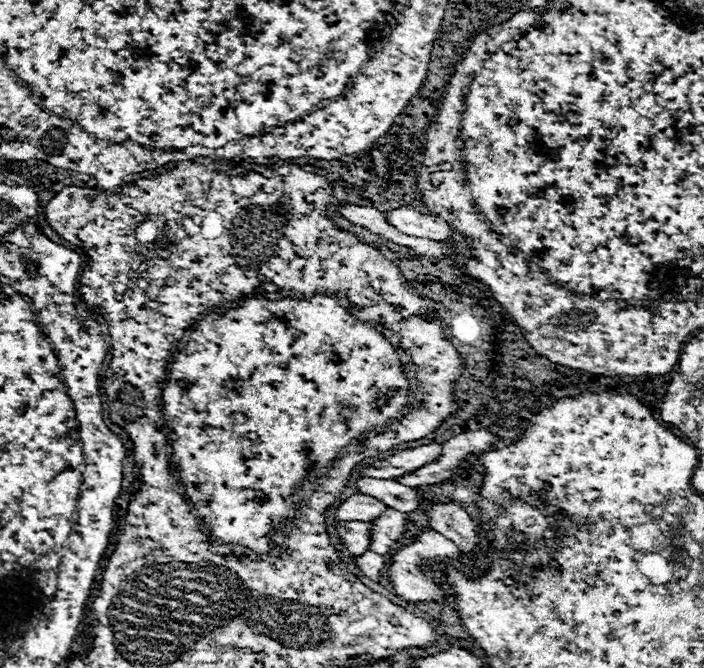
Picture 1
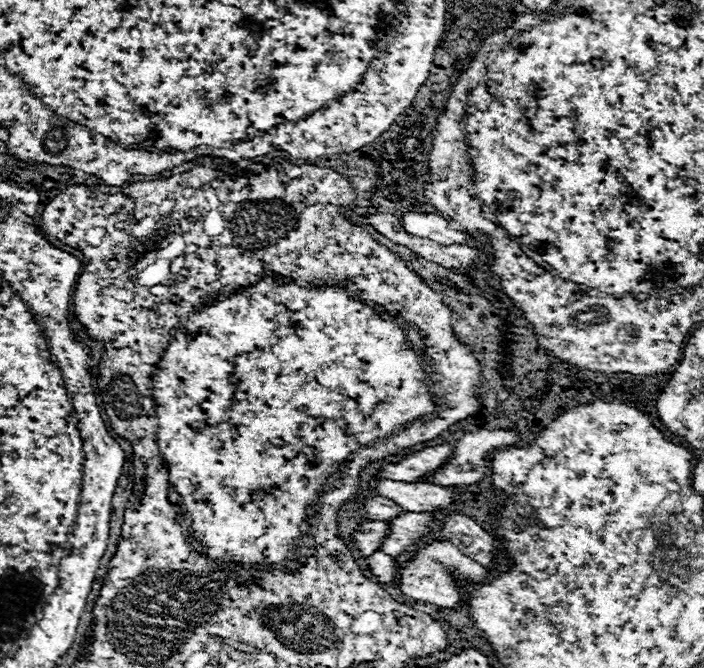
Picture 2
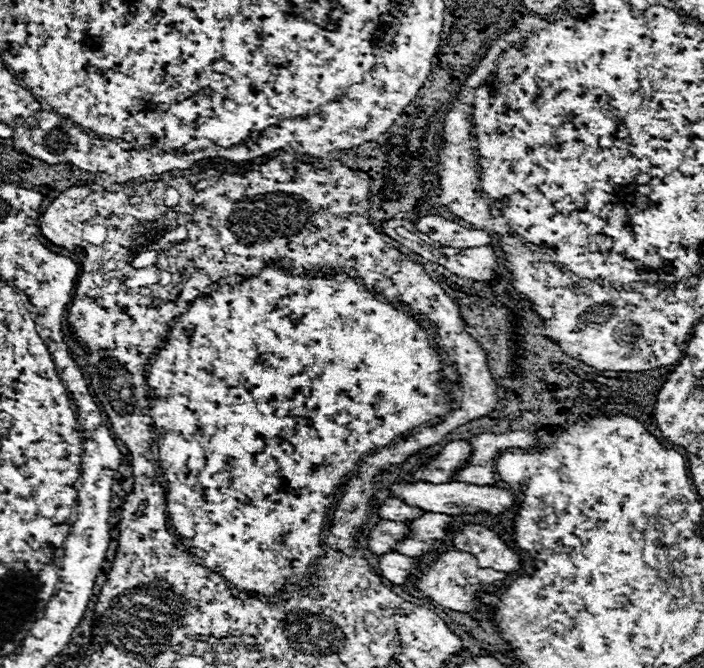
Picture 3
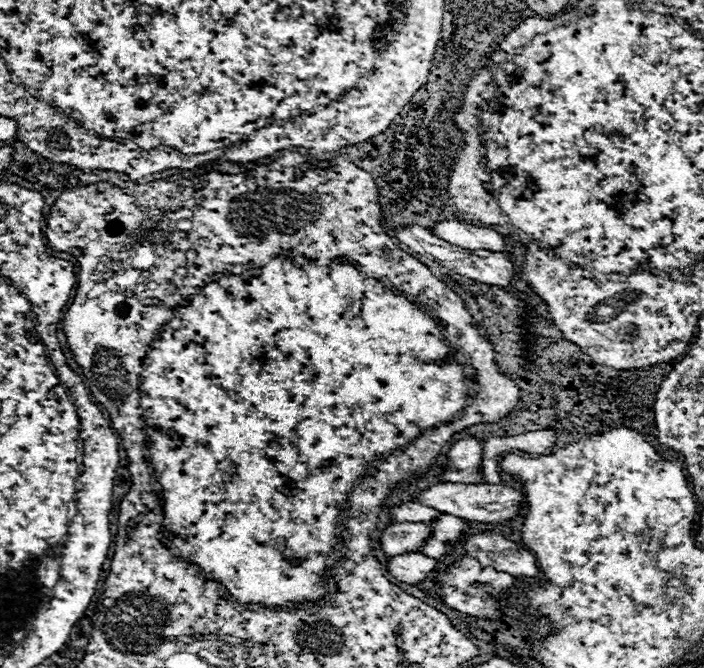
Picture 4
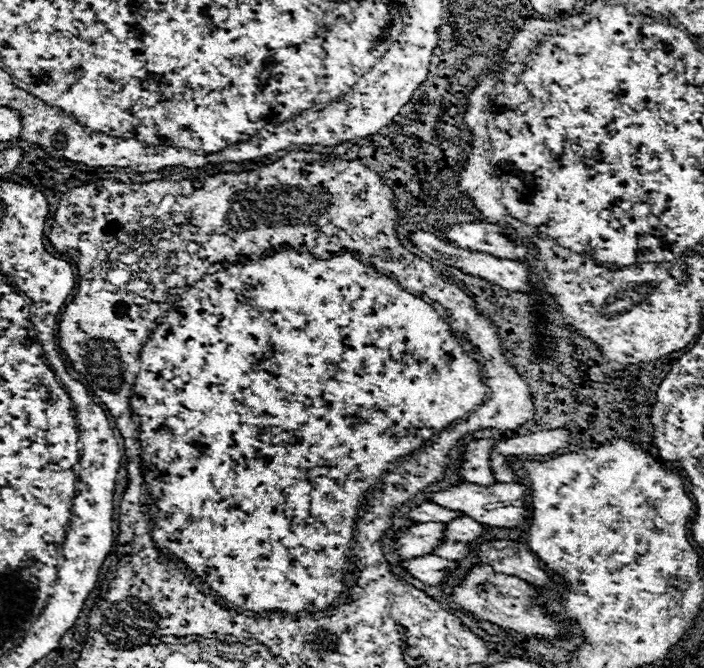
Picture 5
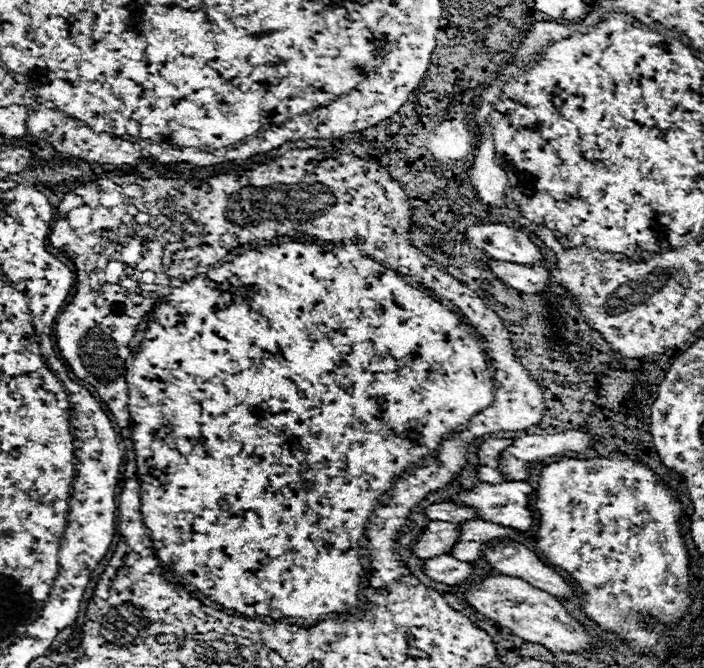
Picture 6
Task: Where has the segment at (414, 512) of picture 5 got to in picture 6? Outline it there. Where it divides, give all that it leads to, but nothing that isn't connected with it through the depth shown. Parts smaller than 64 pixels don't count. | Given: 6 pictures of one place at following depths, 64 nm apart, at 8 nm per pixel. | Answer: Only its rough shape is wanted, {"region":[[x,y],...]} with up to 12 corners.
{"region":[[450,502],[424,508],[428,520],[476,520],[472,508]]}

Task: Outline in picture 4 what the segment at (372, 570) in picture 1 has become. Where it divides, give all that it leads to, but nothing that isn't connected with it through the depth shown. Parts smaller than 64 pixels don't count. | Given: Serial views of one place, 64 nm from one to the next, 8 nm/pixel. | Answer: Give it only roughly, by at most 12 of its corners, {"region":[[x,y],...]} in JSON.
{"region":[[422,554],[388,558],[388,572],[406,584],[424,582],[438,560]]}

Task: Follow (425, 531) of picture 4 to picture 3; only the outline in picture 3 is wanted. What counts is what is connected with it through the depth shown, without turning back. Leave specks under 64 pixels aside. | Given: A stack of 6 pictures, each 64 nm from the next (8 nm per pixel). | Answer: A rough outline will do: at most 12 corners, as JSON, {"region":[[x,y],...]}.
{"region":[[376,522],[368,550],[386,554],[408,528],[402,522]]}

